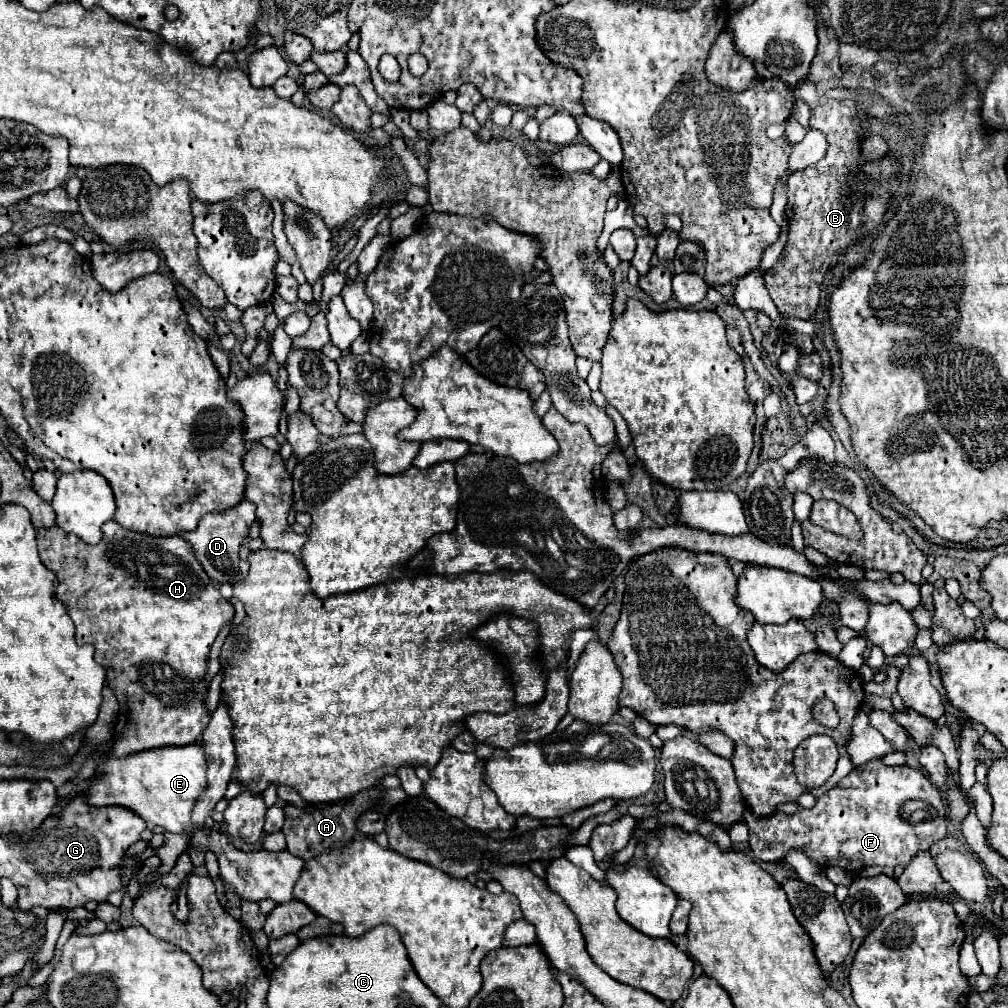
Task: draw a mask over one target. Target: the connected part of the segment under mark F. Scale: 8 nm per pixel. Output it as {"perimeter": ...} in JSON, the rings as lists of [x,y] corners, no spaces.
{"perimeter":[[[872,760],[864,766],[854,768],[838,786],[834,786],[828,794],[820,796],[816,806],[810,810],[800,810],[792,816],[774,814],[768,820],[760,820],[750,810],[744,814],[746,826],[750,830],[750,848],[758,860],[778,862],[786,856],[790,848],[802,848],[812,860],[820,866],[840,866],[842,870],[860,870],[864,866],[898,866],[908,864],[910,858],[918,850],[928,850],[936,840],[946,836],[946,818],[944,818],[944,802],[940,788],[920,772],[910,766],[884,766],[880,760]]]}

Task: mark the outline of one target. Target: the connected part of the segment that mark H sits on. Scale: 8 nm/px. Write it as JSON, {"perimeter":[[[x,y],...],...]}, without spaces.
{"perimeter":[[[110,520],[104,524],[104,536],[100,540],[100,544],[90,546],[84,544],[84,540],[80,540],[78,536],[68,536],[62,528],[54,526],[50,530],[38,532],[38,550],[40,550],[40,558],[42,562],[56,574],[58,578],[58,588],[56,588],[56,596],[58,600],[68,606],[68,614],[76,624],[76,642],[78,644],[92,644],[96,648],[96,662],[102,664],[108,670],[108,686],[114,690],[118,702],[120,702],[120,710],[118,710],[118,722],[116,722],[116,730],[114,730],[114,748],[112,752],[108,752],[108,756],[112,758],[124,758],[124,756],[132,756],[136,752],[144,752],[144,750],[154,750],[154,748],[164,748],[164,746],[186,746],[186,744],[194,744],[204,728],[210,722],[210,712],[206,708],[206,698],[208,698],[208,686],[204,684],[204,676],[208,672],[208,654],[212,648],[212,642],[216,640],[218,632],[222,630],[224,624],[228,624],[234,618],[234,606],[222,598],[220,590],[212,584],[210,576],[204,572],[204,568],[200,568],[200,562],[196,560],[194,552],[192,552],[192,544],[188,544],[184,538],[180,536],[170,536],[170,538],[154,538],[154,536],[144,536],[140,532],[130,532],[126,528],[122,528],[116,520]]]}

